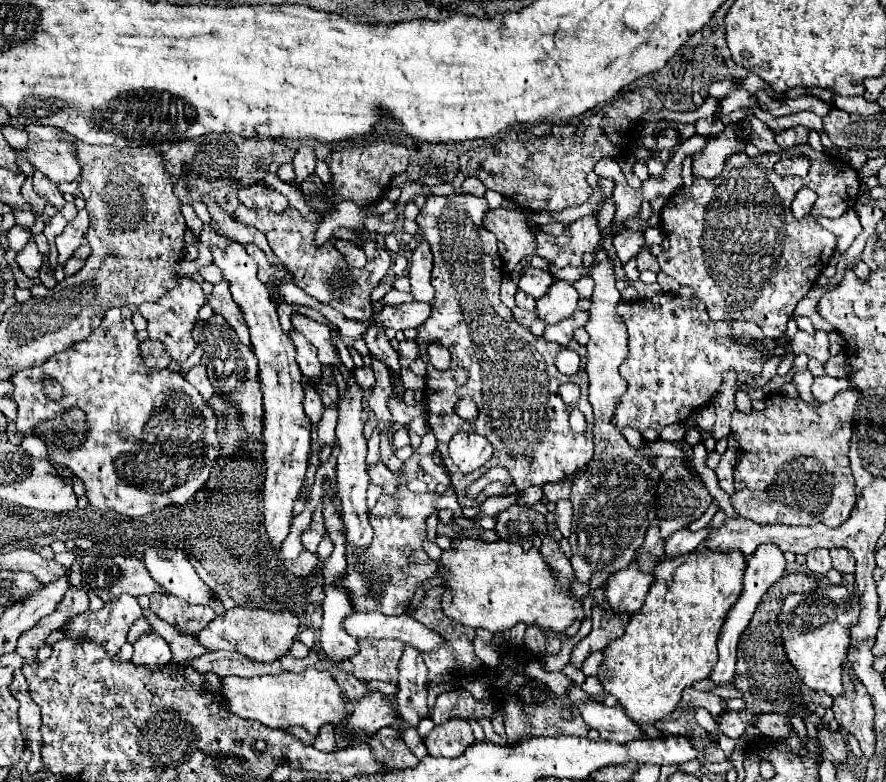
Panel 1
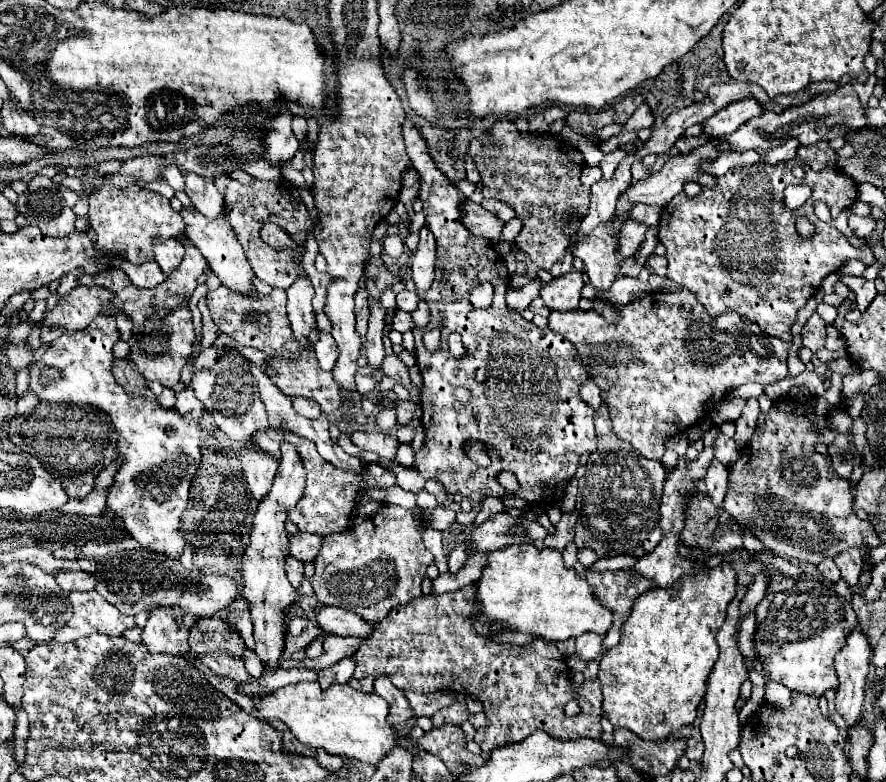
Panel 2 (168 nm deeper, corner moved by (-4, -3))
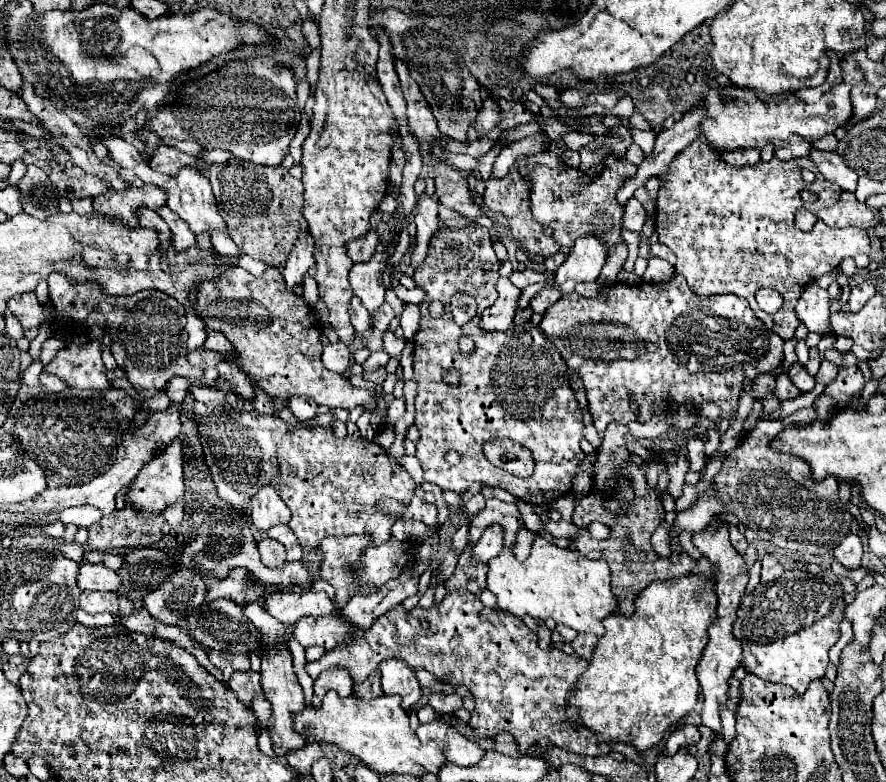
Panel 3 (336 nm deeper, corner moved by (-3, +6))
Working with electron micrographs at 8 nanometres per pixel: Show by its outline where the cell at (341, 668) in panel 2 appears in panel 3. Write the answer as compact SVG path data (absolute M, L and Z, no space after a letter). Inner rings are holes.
M331 667L327 671L323 671L317 679L315 679L315 693L313 693L313 699L311 703L313 705L319 705L319 701L323 699L323 695L329 691L329 689L335 689L339 693L339 697L347 697L353 693L353 679L351 675L347 673L345 667Z

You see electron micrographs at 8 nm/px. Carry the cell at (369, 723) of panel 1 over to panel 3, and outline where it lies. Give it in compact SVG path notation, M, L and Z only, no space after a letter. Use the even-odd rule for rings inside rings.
M387 659L379 665L383 673L383 693L385 695L401 695L403 709L413 707L421 699L421 687L417 683L417 677L403 665L399 659Z

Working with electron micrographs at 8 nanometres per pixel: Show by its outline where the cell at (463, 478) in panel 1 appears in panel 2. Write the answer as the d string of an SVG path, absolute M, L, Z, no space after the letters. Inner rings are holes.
M404 120L402 126L404 142L408 158L412 160L412 168L420 174L420 200L424 202L426 212L426 226L436 236L436 278L432 286L428 288L428 294L424 294L428 308L430 308L430 322L424 328L414 330L416 338L416 362L424 380L424 386L420 390L420 404L422 404L422 425L426 430L426 438L422 450L416 454L416 468L420 474L430 480L436 478L442 482L446 494L460 494L468 496L476 502L482 502L488 497L503 496L506 490L497 482L496 474L491 473L492 468L487 469L472 464L470 458L464 456L464 445L467 442L480 441L487 449L494 464L504 466L506 472L512 472L516 478L524 478L524 498L526 500L542 500L548 504L558 502L558 488L564 488L566 482L572 480L576 474L580 456L584 452L596 450L596 432L594 432L594 410L586 406L580 396L578 388L588 378L584 366L580 366L580 360L574 358L574 346L560 334L552 332L550 328L542 330L534 326L532 322L526 322L516 310L510 310L506 306L506 288L508 288L508 270L500 254L492 248L492 244L486 238L472 236L462 226L462 210L458 202L462 202L462 194L456 190L456 186L446 178L444 172L440 172L430 156L428 144L422 138L422 134L414 128L410 120ZM488 280L494 286L494 302L486 310L476 310L470 304L470 292ZM444 314L444 330L440 336L440 348L434 352L428 352L422 336L424 332L438 326L438 318ZM460 332L462 344L466 348L466 356L456 360L448 350L448 334ZM466 386L472 392L470 404L460 406L454 400L454 388Z

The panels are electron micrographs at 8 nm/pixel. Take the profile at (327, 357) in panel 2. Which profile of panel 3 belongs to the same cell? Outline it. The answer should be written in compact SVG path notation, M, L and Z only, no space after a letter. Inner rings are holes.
M341 341L323 345L321 361L323 361L323 365L327 369L337 371L337 373L345 373L347 367L349 367L349 359L351 359L351 353L349 353L349 349Z

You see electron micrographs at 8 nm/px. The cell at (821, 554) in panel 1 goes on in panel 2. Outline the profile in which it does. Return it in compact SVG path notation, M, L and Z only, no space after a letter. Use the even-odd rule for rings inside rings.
M826 558L824 562L820 562L818 570L820 570L820 572L824 574L824 578L828 578L830 582L838 582L838 580L840 580L840 570L836 568L834 560L830 560L830 558Z

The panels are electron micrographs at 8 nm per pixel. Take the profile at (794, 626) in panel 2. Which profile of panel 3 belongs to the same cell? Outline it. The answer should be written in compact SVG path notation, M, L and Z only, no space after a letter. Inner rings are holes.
M789 569L773 583L759 585L753 595L743 597L733 627L743 645L743 667L765 681L785 683L797 693L805 693L813 679L825 677L827 651L839 639L843 609L845 599L839 577L829 571L813 575L805 569Z

